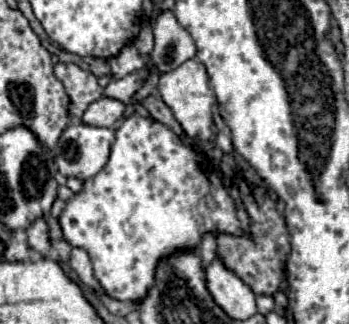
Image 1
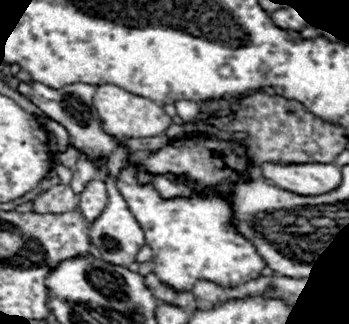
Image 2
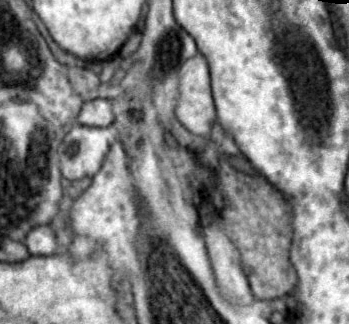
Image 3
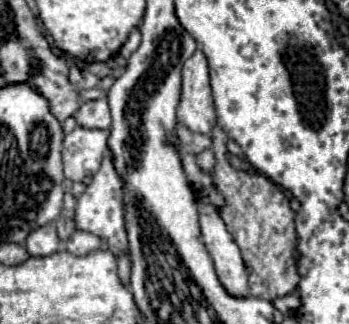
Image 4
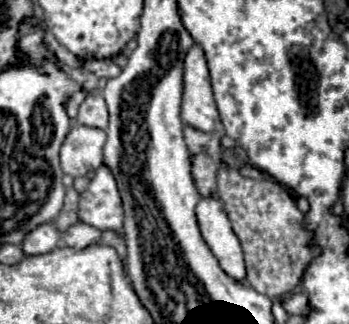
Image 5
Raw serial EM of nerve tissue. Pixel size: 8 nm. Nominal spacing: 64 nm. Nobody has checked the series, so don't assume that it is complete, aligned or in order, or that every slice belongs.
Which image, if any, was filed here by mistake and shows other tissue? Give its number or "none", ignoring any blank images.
none

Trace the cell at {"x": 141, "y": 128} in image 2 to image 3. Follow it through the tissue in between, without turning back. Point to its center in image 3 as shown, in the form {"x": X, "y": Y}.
{"x": 196, "y": 110}

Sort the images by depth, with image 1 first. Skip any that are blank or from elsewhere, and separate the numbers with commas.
1, 2, 3, 4, 5

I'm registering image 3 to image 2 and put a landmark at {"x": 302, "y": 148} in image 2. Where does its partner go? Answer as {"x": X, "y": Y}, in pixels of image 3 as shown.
{"x": 253, "y": 264}

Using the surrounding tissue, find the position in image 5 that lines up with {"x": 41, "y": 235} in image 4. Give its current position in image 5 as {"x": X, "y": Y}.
{"x": 37, "y": 233}

